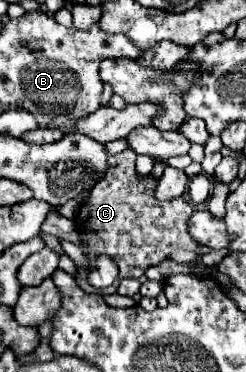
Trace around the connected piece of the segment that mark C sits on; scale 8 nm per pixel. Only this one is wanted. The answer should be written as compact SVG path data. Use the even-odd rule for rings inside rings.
M123 150L115 156L109 156L107 158L109 168L107 168L105 178L91 188L89 198L79 206L79 210L75 214L75 226L79 230L79 238L81 238L81 242L87 244L87 248L83 250L85 256L89 256L93 252L107 252L119 266L119 278L143 276L149 266L165 260L171 254L171 250L175 250L175 248L191 248L193 252L199 250L199 246L193 244L193 240L187 232L187 220L193 214L193 206L185 198L175 198L169 202L155 200L153 188L157 182L151 176L145 176L143 180L137 178L135 158L137 156L131 150Z

